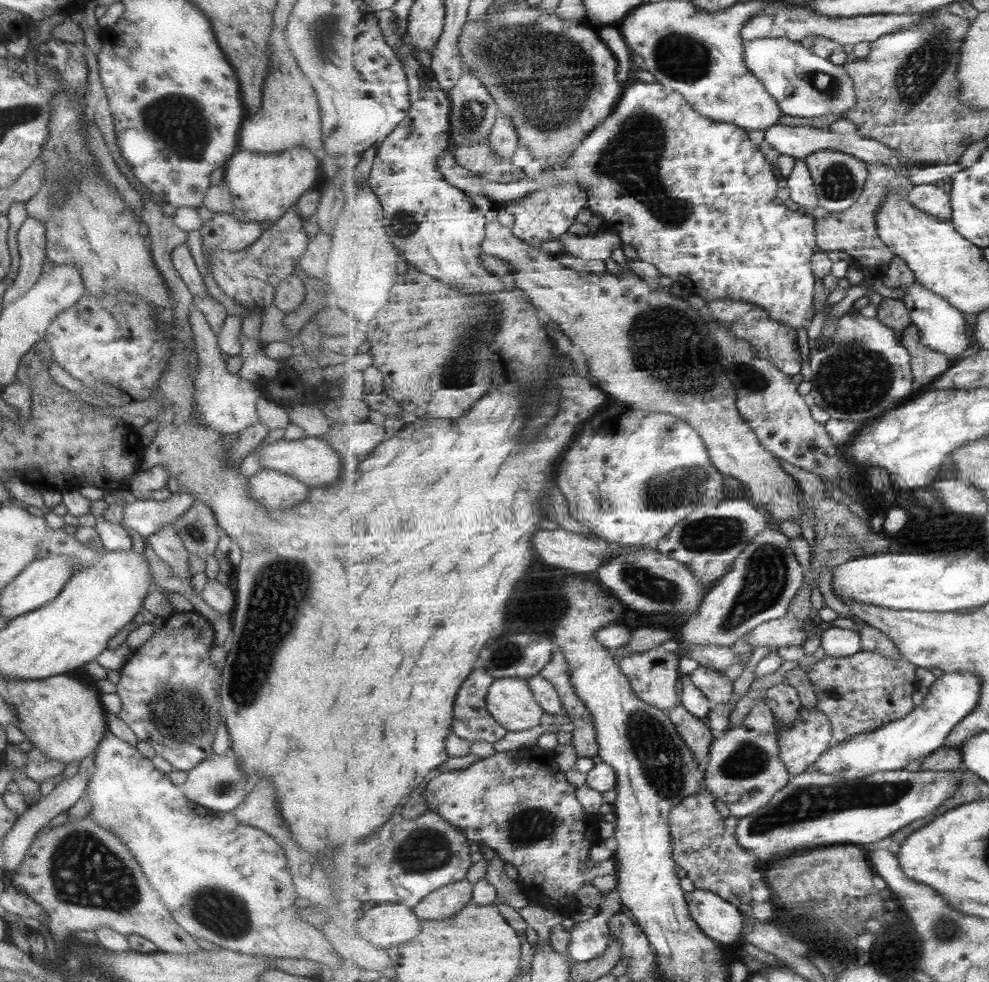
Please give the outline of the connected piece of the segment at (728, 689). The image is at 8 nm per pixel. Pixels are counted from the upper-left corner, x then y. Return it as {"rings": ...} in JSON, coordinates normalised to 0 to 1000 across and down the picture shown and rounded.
{"rings":[[[708,677],[697,690],[721,715],[721,718],[735,718],[735,715],[741,712],[743,703],[741,693],[728,683]]]}

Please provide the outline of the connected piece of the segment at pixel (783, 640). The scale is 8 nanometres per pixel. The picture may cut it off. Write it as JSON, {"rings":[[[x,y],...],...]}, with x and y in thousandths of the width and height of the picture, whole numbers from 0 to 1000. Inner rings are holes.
{"rings":[[[798,627],[772,633],[754,647],[754,654],[760,660],[782,660],[782,658],[810,658],[817,650],[809,633]]]}

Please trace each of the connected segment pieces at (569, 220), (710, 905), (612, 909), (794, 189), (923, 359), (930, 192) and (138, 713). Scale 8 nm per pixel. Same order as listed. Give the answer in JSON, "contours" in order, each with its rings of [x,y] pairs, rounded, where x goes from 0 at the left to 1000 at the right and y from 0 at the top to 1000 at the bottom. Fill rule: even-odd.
{"contours":[[[[567,185],[554,187],[538,196],[535,201],[507,208],[509,214],[521,220],[517,236],[535,251],[547,254],[551,246],[563,245],[583,226],[587,214],[595,211],[596,200],[585,185]]],[[[704,904],[701,908],[695,909],[695,919],[701,935],[704,936],[705,941],[713,948],[713,951],[724,956],[725,959],[733,961],[733,963],[739,963],[739,965],[751,959],[753,933],[741,920],[735,919],[723,907],[711,904]]],[[[622,906],[608,913],[606,927],[599,936],[581,941],[576,949],[576,975],[581,980],[597,980],[612,971],[617,962],[617,935],[631,927],[627,910]]],[[[806,162],[794,187],[799,193],[798,207],[803,211],[812,211],[814,218],[828,212],[823,181],[814,162]]],[[[925,329],[917,332],[911,349],[918,354],[922,362],[925,402],[934,399],[935,392],[948,386],[965,370],[957,360],[943,357],[932,350],[930,336]]],[[[944,186],[926,189],[918,204],[931,216],[937,216],[951,225],[964,225],[962,199]]],[[[175,622],[170,628],[165,631],[160,631],[159,638],[156,645],[149,651],[142,659],[133,661],[133,667],[125,674],[125,677],[120,680],[120,695],[118,695],[116,707],[122,713],[122,723],[117,729],[126,735],[126,738],[135,745],[139,753],[149,756],[159,771],[163,771],[169,775],[171,779],[177,784],[184,784],[189,786],[197,779],[201,779],[207,772],[214,768],[214,757],[217,752],[219,738],[223,736],[222,719],[219,715],[220,700],[222,691],[222,677],[216,676],[211,671],[211,662],[216,658],[216,642],[214,635],[199,622]]]]}

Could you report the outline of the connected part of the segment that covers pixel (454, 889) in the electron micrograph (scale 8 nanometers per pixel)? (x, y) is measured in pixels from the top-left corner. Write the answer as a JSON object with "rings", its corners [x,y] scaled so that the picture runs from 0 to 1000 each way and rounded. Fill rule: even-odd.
{"rings":[[[472,897],[460,898],[449,902],[430,913],[424,922],[419,923],[424,935],[452,937],[464,931],[479,913],[479,901]]]}

